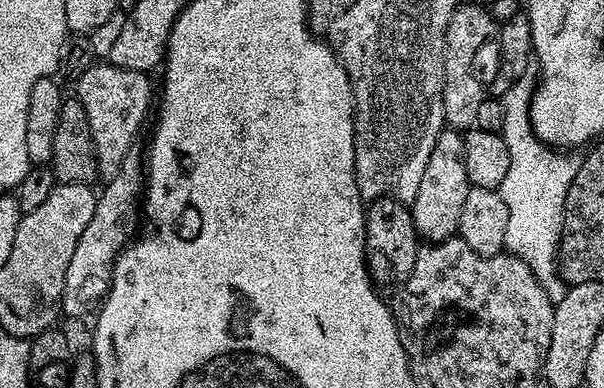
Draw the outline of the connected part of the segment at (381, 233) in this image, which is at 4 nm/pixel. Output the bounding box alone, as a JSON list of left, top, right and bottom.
[365,197,419,287]

